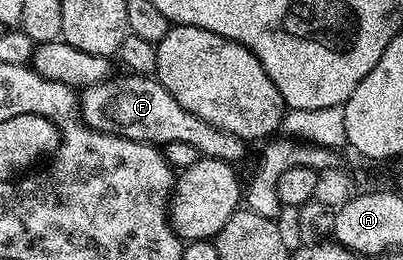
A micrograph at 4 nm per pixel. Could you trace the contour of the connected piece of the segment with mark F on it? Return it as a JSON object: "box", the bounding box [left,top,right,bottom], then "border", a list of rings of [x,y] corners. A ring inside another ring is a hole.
{"box":[81,74,248,166],"border":[[[134,74],[123,76],[82,89],[81,115],[89,127],[142,144],[165,146],[169,142],[189,142],[189,146],[197,146],[200,157],[232,166],[246,158],[248,141],[205,122],[205,118],[197,118],[197,114],[189,114],[189,110],[175,101],[158,79]]]}

